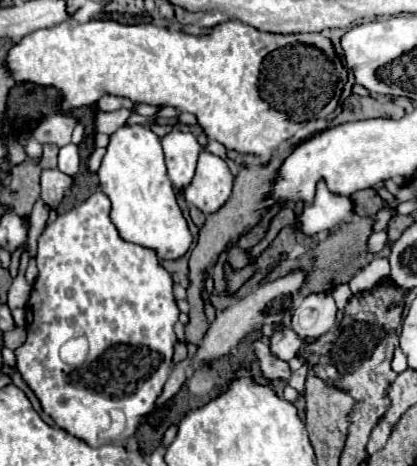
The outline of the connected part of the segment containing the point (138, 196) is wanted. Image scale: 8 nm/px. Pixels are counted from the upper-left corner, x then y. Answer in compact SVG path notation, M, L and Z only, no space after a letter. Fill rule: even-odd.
M124 124L110 134L106 154L96 174L100 178L100 190L112 202L110 218L124 240L152 248L158 252L158 258L168 260L180 258L190 248L192 236L186 218L176 204L172 182L166 174L160 138L150 128L142 124Z

